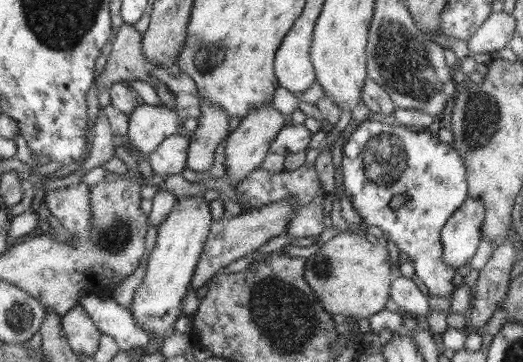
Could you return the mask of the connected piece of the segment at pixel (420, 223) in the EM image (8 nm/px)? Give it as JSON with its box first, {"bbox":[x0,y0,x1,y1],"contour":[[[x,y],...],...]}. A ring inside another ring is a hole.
{"bbox":[341,119,469,299],"contour":[[[385,119],[358,122],[347,140],[341,163],[345,196],[368,226],[381,228],[385,240],[394,242],[401,252],[409,255],[408,260],[413,262],[415,276],[421,278],[431,295],[449,299],[455,290],[452,280],[456,270],[443,262],[440,232],[453,212],[469,197],[466,168],[459,153],[453,145],[441,142],[433,130],[417,130]],[[396,194],[407,194],[409,200],[393,211],[389,201]]]}

